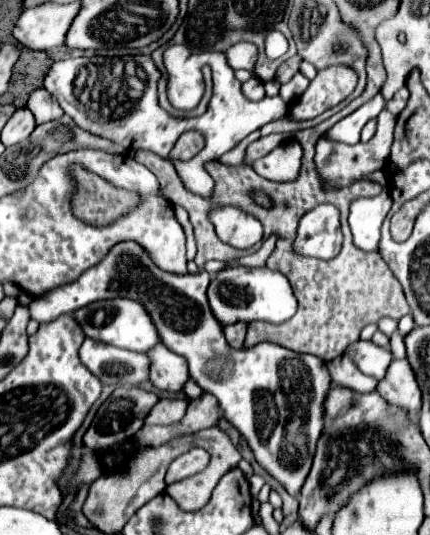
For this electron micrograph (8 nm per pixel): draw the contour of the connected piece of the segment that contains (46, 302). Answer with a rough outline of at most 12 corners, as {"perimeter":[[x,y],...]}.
{"perimeter":[[139,243],[33,299],[45,323],[131,297],[217,397],[255,461],[297,497],[331,375],[275,343],[231,349],[209,275]]}

